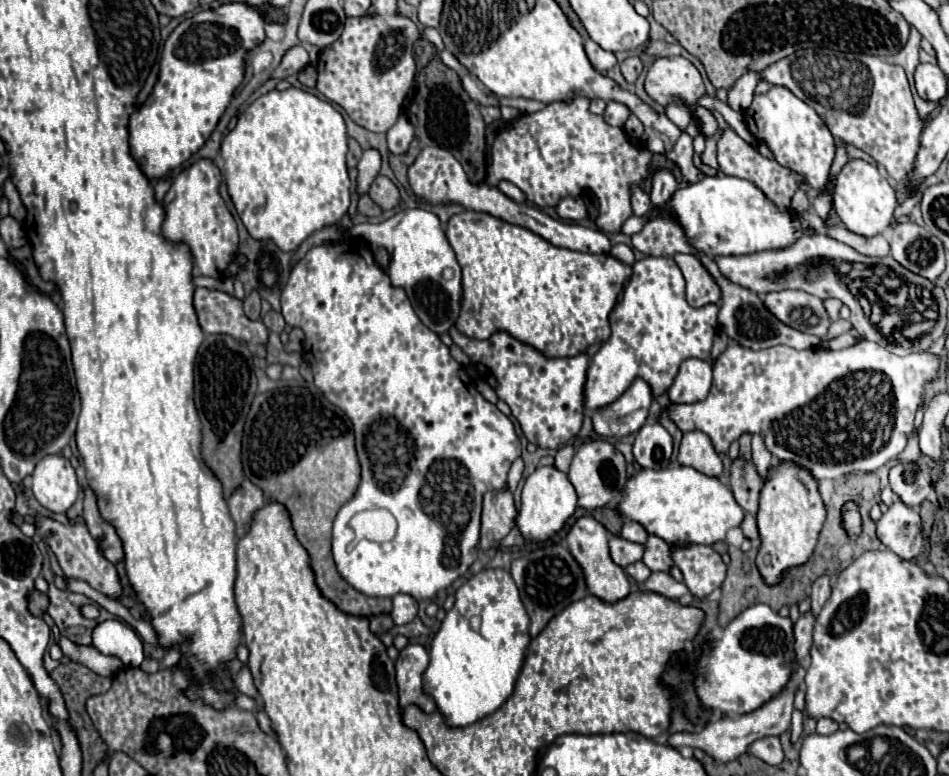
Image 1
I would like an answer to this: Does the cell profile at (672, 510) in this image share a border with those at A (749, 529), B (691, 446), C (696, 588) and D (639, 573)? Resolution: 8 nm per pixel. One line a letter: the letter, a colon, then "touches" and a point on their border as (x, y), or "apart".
A: touches (742, 521)
B: touches (698, 470)
C: touches (690, 543)
D: apart

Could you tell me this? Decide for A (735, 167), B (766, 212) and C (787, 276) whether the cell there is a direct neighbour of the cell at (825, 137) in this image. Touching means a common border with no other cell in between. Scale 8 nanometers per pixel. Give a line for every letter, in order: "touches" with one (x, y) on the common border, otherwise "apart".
A: touches (791, 169)
B: apart
C: apart

